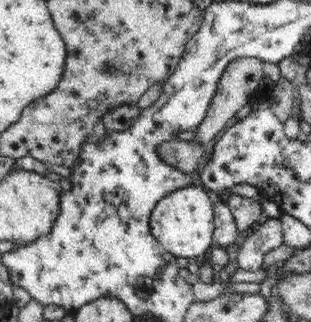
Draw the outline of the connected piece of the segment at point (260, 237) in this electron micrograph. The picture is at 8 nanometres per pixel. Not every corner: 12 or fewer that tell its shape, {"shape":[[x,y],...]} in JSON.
{"shape":[[280,218],[247,236],[238,268],[260,270],[265,254],[284,245]]}

